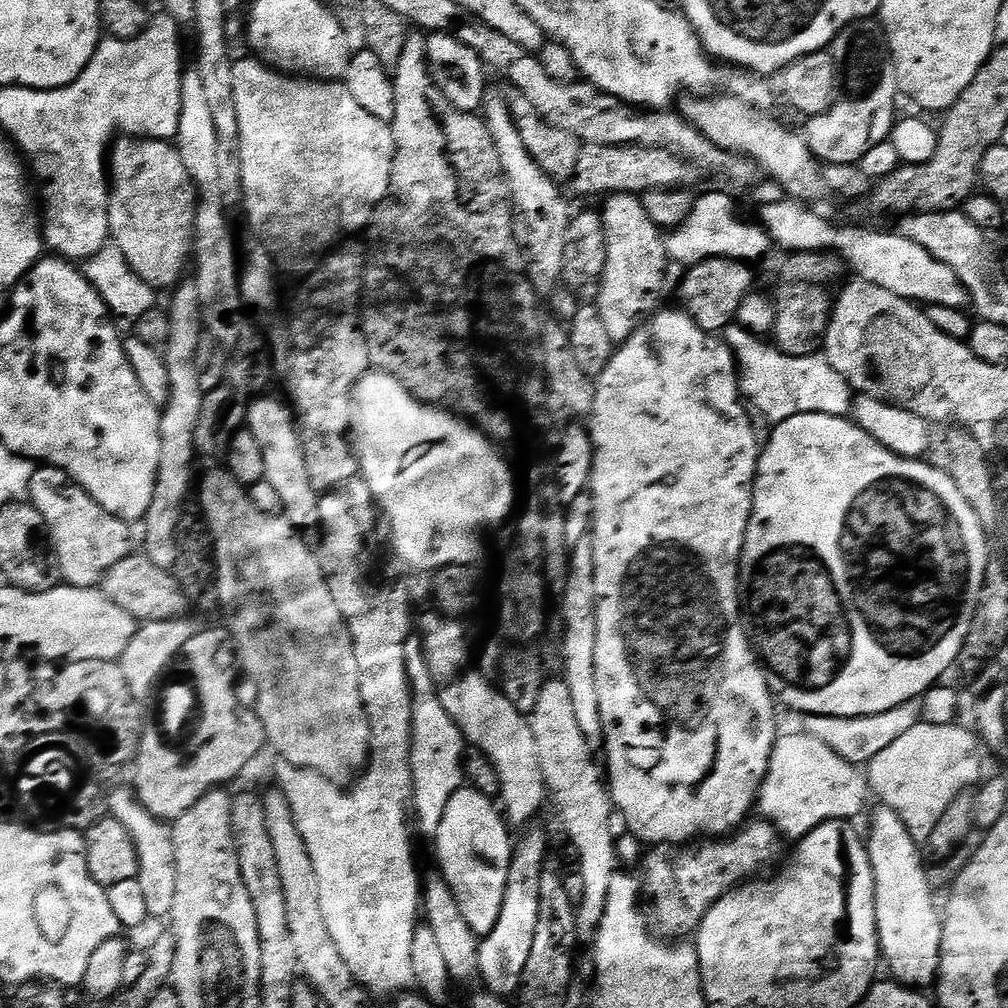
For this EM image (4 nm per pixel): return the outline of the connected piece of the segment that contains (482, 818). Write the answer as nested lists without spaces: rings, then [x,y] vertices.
[[[462,786],[446,805],[442,826],[438,826],[438,834],[434,837],[436,860],[440,863],[438,871],[450,886],[454,902],[458,902],[458,910],[462,910],[462,918],[466,918],[466,926],[470,926],[478,938],[488,936],[494,926],[498,926],[498,917],[502,915],[502,898],[506,898],[506,878],[510,878],[510,862],[514,855],[514,839],[508,831],[509,825],[493,797],[482,794],[474,787]]]

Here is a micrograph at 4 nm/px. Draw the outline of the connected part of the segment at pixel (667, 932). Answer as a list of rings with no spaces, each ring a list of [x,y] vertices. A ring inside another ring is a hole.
[[[752,818],[731,833],[730,838],[704,838],[687,846],[649,851],[652,853],[644,860],[644,880],[642,876],[647,923],[668,942],[680,942],[691,937],[714,902],[751,881],[757,874],[763,873],[760,871],[767,864],[775,862],[780,843],[782,837],[769,820]]]

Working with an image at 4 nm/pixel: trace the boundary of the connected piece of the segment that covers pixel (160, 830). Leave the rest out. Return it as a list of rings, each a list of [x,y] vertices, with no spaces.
[[[131,788],[111,789],[108,795],[108,810],[111,819],[116,820],[130,834],[139,858],[137,880],[145,895],[147,914],[151,919],[167,919],[173,910],[177,894],[177,867],[175,865],[174,844],[171,829],[154,819],[140,804]]]

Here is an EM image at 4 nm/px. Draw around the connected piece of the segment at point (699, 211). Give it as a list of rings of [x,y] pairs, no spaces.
[[[710,192],[696,199],[690,218],[682,227],[671,231],[665,239],[665,248],[671,261],[691,266],[702,261],[713,260],[716,257],[726,257],[747,264],[762,259],[771,249],[771,241],[763,227],[748,222],[742,222],[734,212],[731,198],[720,192]]]

